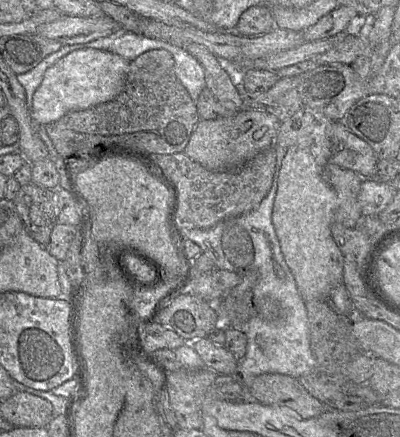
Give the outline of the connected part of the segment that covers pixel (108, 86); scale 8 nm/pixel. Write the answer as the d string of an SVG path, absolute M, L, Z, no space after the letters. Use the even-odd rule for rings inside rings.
M75 50L49 67L32 97L30 115L41 125L56 121L68 112L87 109L110 101L125 87L130 61L103 50Z

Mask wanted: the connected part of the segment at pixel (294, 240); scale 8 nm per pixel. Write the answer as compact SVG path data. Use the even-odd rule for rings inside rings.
M291 146L286 150L278 174L272 224L285 262L294 276L304 302L325 300L333 288L343 283L344 255L333 239L331 224L336 221L345 227L355 227L361 223L358 193L362 180L355 171L341 168L325 158L316 158L308 149Z

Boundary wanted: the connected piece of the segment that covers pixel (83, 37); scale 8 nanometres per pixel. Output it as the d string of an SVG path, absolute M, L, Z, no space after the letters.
M63 15L59 19L40 25L36 33L58 40L62 45L87 43L124 30L107 15L86 18Z

